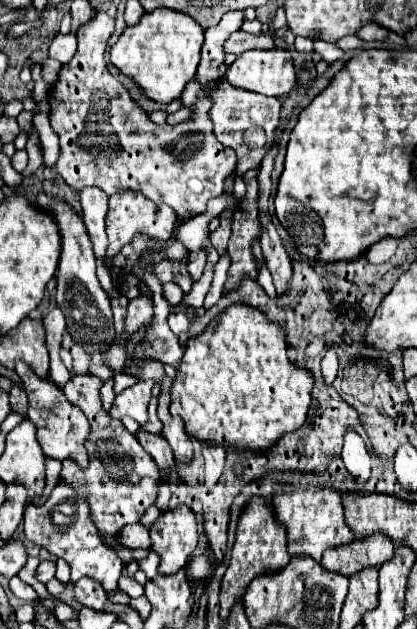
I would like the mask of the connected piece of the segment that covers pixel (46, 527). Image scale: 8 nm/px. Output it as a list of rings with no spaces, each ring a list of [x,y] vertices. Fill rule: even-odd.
[[[59,482],[43,504],[27,504],[23,520],[25,536],[39,548],[49,550],[57,558],[63,558],[71,568],[71,582],[89,576],[101,582],[107,594],[113,594],[117,590],[117,580],[123,572],[123,562],[119,560],[119,556],[115,556],[111,548],[107,548],[101,542],[99,530],[91,522],[89,506],[83,498],[83,492],[85,492],[83,486],[73,488],[67,482]]]

